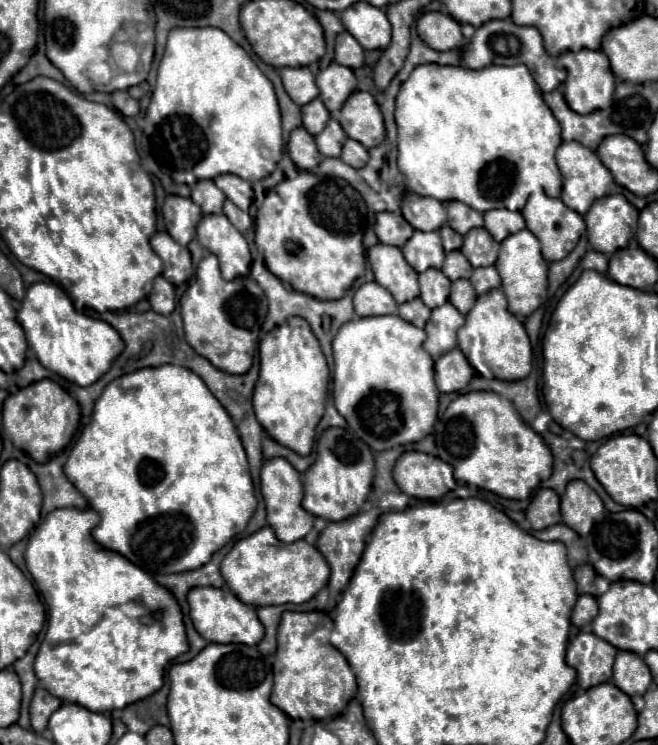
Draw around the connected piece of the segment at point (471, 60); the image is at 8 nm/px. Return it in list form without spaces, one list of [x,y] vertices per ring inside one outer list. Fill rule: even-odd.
[[[511,18],[505,20],[489,20],[483,26],[475,30],[475,36],[467,42],[463,50],[463,62],[469,68],[481,68],[481,66],[491,66],[491,64],[501,64],[501,66],[515,66],[515,64],[525,64],[529,66],[535,82],[543,92],[551,92],[559,88],[565,82],[567,72],[557,68],[553,58],[545,52],[543,40],[537,28],[533,26],[517,26]]]

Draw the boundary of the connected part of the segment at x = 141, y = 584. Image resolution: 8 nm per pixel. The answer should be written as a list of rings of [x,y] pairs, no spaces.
[[[57,508],[53,512],[49,512],[45,516],[45,520],[31,532],[29,536],[29,544],[25,550],[25,562],[27,568],[37,584],[37,588],[41,590],[45,604],[49,606],[49,624],[47,624],[47,632],[45,632],[45,640],[37,652],[35,658],[35,674],[41,682],[41,686],[51,692],[53,696],[65,700],[65,702],[75,702],[91,712],[111,712],[111,710],[119,710],[125,708],[141,698],[151,696],[153,692],[157,692],[163,686],[163,676],[165,676],[165,668],[169,666],[171,660],[175,660],[177,656],[185,654],[189,650],[189,642],[187,642],[187,634],[185,634],[185,622],[183,622],[183,612],[181,606],[177,604],[175,596],[171,590],[167,590],[165,586],[157,584],[153,576],[149,576],[145,570],[141,570],[139,566],[135,566],[131,560],[127,560],[125,556],[121,556],[119,552],[107,550],[103,546],[99,546],[93,536],[91,530],[97,526],[99,522],[99,514],[93,508]]]

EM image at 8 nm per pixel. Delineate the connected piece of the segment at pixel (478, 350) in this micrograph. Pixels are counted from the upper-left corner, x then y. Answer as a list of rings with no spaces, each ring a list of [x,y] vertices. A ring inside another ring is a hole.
[[[501,290],[481,294],[467,314],[465,326],[457,332],[459,348],[476,372],[487,379],[523,380],[531,372],[531,342],[525,326],[507,310],[507,300]]]

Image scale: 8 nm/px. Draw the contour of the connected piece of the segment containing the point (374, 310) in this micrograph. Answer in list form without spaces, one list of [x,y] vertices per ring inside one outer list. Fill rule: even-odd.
[[[367,282],[363,284],[355,296],[353,296],[353,306],[357,316],[381,316],[381,314],[397,314],[397,302],[377,282]]]

